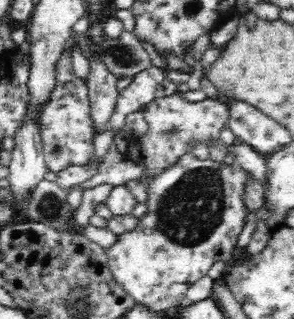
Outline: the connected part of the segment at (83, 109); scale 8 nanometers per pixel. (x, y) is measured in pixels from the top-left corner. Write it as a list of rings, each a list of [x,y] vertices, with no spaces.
[[[66,50],[58,60],[58,86],[47,106],[42,108],[39,122],[42,125],[42,139],[46,165],[57,174],[68,166],[83,166],[94,158],[94,140],[98,135],[97,125],[91,118],[90,100],[86,79],[79,77],[72,67],[70,50]]]

